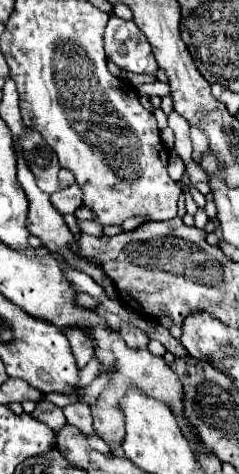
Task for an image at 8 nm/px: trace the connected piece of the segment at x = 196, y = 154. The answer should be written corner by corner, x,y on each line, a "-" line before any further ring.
191,128
191,140
193,140
193,154
191,158
200,164
201,158
207,154
207,136
203,136
203,132
199,132
199,128

